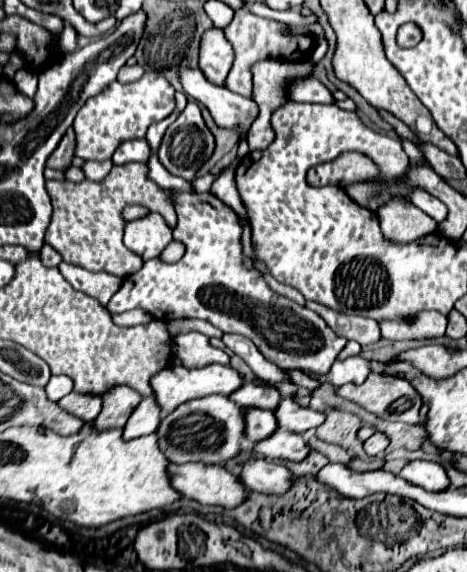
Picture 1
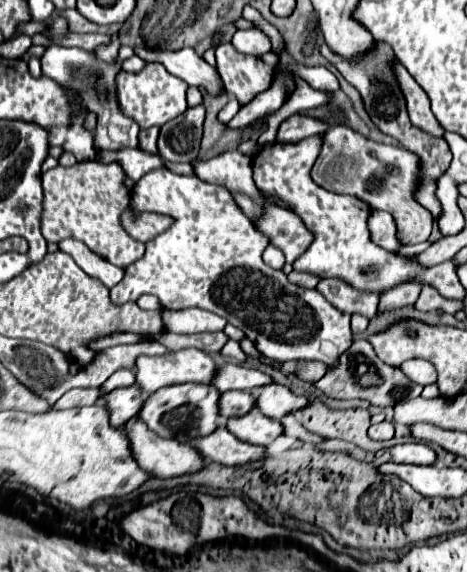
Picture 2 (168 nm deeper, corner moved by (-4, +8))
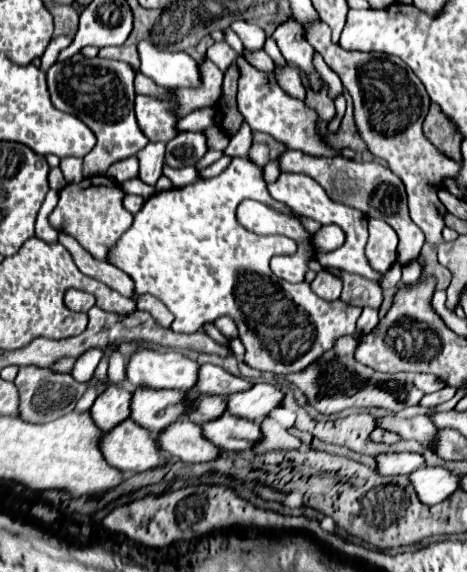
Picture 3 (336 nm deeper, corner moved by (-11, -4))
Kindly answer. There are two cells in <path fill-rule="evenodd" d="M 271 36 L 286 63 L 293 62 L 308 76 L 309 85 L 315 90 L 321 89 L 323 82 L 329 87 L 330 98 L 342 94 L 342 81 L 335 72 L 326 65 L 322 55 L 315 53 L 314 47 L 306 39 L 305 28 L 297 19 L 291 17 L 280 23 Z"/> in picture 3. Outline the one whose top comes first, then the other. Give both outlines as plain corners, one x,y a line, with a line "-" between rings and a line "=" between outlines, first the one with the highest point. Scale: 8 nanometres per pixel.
291,17
277,25
275,29
271,38
276,41
286,63
293,62
299,69
302,69
308,76
309,85
314,91
321,89
323,80
314,68
313,54
315,51
306,39
305,28
299,24
297,19
=
317,53
313,54
313,65
323,82
328,84
330,98
334,99
335,96
342,94
342,81
338,75
326,65
326,62
322,59
322,55

